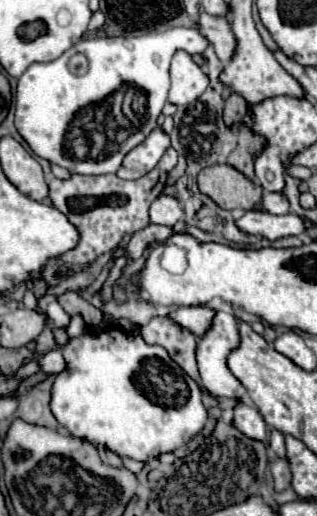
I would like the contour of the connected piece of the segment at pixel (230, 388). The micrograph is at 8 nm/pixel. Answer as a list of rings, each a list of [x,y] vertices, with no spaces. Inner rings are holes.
[[[216,311],[214,325],[210,327],[210,331],[202,339],[198,339],[198,367],[200,367],[202,385],[214,397],[230,397],[230,399],[244,399],[246,397],[246,389],[226,367],[226,357],[234,347],[238,347],[238,341],[240,341],[238,321],[232,313],[224,313],[224,311]]]

